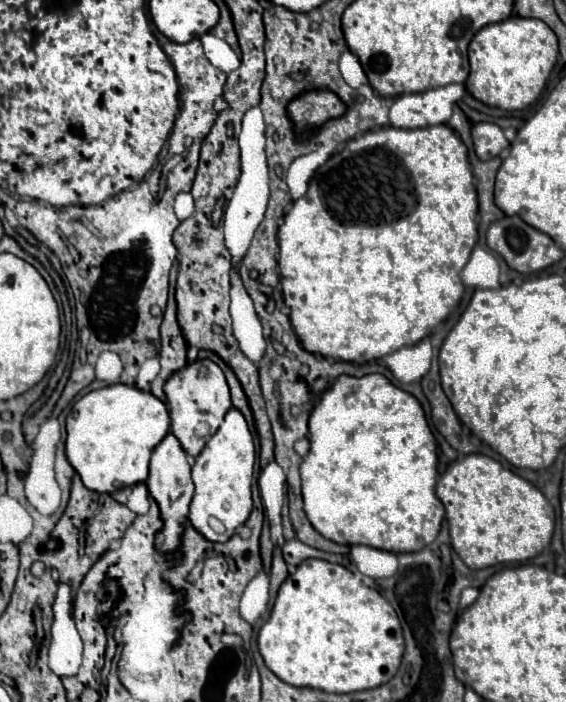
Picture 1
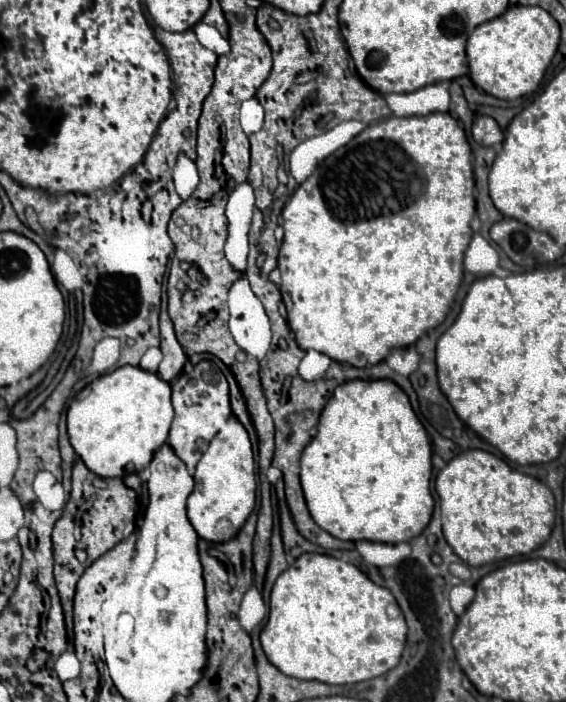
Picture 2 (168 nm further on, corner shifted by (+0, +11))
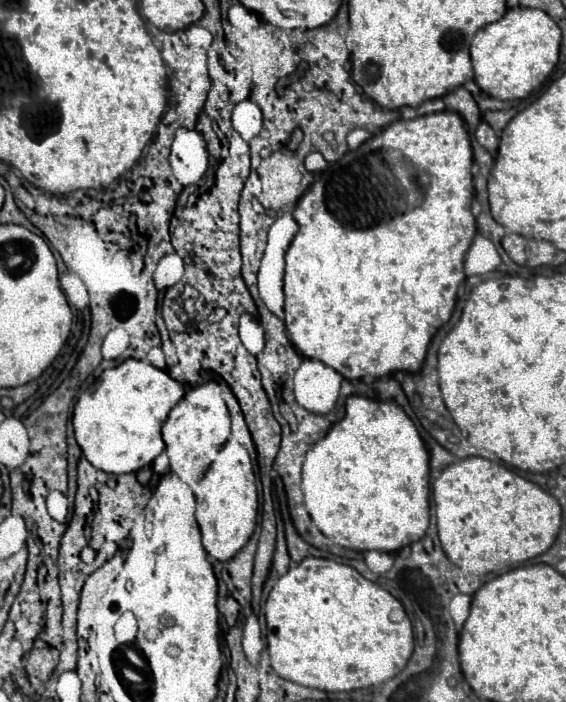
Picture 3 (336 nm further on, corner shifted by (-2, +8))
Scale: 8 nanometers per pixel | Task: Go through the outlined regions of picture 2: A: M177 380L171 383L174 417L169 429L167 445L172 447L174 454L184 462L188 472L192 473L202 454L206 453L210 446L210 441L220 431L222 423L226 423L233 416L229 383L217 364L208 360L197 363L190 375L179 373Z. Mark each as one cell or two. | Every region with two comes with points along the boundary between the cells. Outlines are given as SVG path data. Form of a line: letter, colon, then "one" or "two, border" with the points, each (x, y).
A: one

